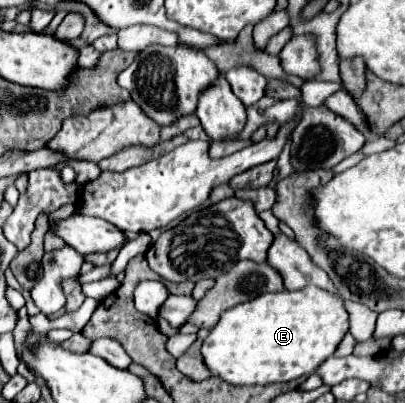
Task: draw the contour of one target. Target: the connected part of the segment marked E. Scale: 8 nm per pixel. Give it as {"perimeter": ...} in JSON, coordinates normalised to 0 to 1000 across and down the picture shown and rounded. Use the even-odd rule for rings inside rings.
{"perimeter":[[[753,710],[743,720],[694,720],[694,725],[644,730],[630,744],[600,749],[551,774],[536,809],[506,839],[496,873],[511,913],[526,928],[536,928],[546,943],[580,958],[615,958],[615,953],[654,958],[773,928],[783,908],[832,868],[857,819],[862,819],[862,774],[852,769],[842,734],[778,710]]]}

